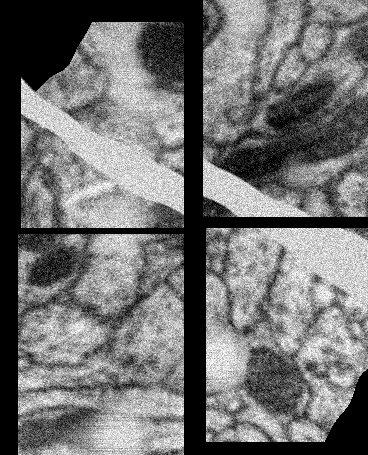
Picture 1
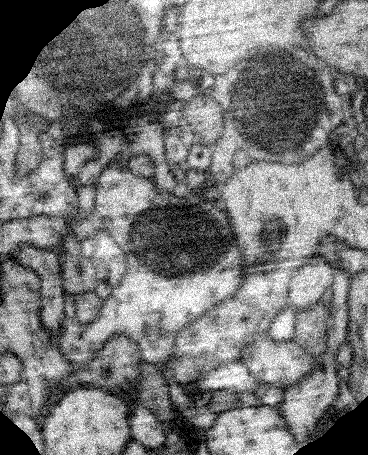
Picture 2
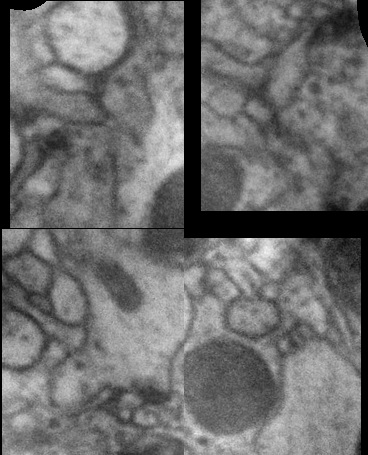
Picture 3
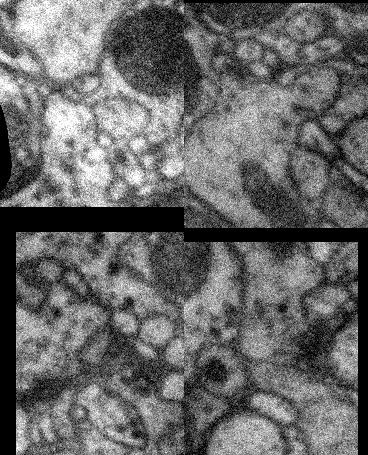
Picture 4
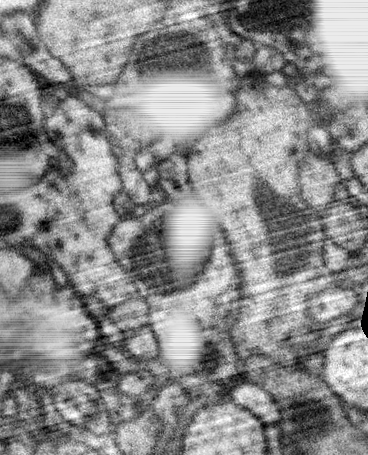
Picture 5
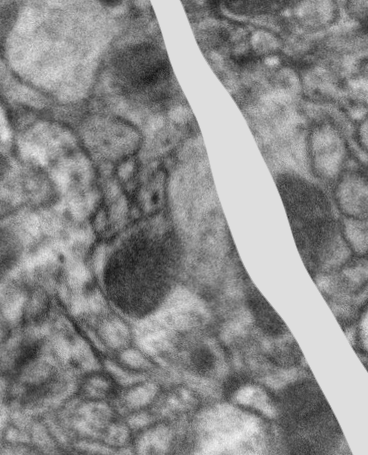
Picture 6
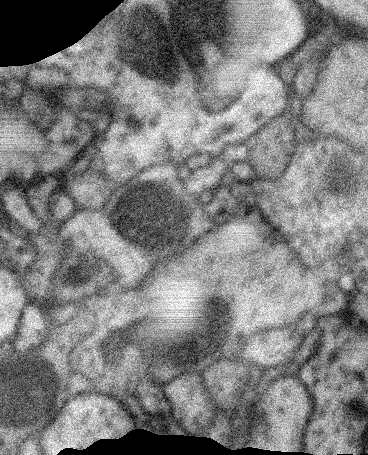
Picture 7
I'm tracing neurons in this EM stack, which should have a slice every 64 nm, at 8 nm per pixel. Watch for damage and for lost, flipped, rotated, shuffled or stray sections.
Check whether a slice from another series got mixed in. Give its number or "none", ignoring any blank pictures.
1

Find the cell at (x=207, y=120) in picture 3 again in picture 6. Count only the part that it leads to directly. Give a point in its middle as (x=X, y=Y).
(x=55, y=247)

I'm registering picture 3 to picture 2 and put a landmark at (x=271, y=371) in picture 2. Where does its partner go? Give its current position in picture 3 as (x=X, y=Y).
(x=27, y=215)

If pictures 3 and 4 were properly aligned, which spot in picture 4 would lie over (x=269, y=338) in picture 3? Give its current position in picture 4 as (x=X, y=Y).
(x=107, y=93)

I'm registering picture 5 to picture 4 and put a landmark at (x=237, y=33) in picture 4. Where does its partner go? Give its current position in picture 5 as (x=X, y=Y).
(x=262, y=39)

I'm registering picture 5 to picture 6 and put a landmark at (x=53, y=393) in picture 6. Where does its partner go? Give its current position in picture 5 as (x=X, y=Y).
(x=46, y=371)

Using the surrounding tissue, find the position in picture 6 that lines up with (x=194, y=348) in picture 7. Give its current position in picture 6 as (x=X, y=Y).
(x=322, y=221)

